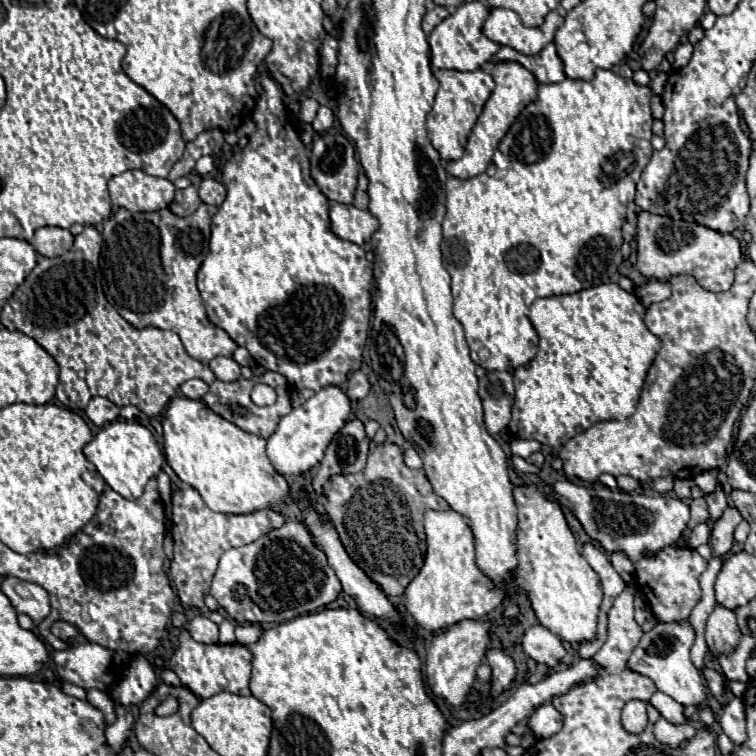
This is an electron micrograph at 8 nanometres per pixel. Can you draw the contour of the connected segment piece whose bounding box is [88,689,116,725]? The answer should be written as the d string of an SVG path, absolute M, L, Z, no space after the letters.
M90 689L88 691L88 703L94 705L96 709L100 709L104 713L106 725L112 725L116 721L116 713L114 713L114 701L110 699L108 693L98 691L98 689Z

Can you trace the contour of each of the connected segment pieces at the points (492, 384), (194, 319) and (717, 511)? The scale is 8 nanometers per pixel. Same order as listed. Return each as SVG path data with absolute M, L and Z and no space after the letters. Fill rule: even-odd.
M488 371L480 379L480 397L484 405L484 423L490 435L500 433L510 423L514 401L514 383L508 371Z
M200 203L200 207L188 217L178 217L170 209L160 209L154 213L132 213L126 209L118 209L114 215L110 215L104 221L104 229L102 229L102 237L104 237L102 275L106 279L108 303L130 325L138 329L152 325L158 329L168 329L168 331L178 333L184 343L186 353L204 365L208 365L218 355L232 357L232 353L238 347L228 337L226 331L222 331L220 327L208 321L202 297L198 295L198 287L196 287L196 273L208 255L210 221L214 213L216 213L216 207L206 205L206 203Z
M718 483L716 489L712 493L704 493L704 499L708 503L708 513L710 513L710 519L718 519L722 515L722 511L726 509L726 493L722 489L722 485Z

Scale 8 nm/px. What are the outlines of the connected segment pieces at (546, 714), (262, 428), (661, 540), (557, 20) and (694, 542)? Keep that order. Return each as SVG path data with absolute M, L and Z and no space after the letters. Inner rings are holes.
M544 703L530 715L528 727L536 739L550 737L562 729L562 715L552 707L552 703Z
M268 371L268 373L262 375L262 377L238 379L238 381L232 381L232 383L214 381L214 383L210 385L210 391L202 397L202 401L204 401L214 413L222 415L224 419L228 419L230 423L238 425L240 429L244 429L244 431L248 431L248 433L254 433L254 435L258 435L258 437L268 439L268 437L274 433L278 421L280 421L284 415L288 415L290 409L292 409L292 405L290 405L290 391L288 391L288 389L290 389L290 385L286 383L286 377L284 377L284 375L278 375L278 373L274 373L274 371ZM256 383L268 383L270 387L276 389L278 401L276 401L272 407L258 407L258 405L252 403L250 391L252 391L252 387L254 387Z
M570 481L554 483L556 493L566 497L576 511L586 535L604 547L606 553L624 553L630 561L638 561L650 553L660 553L664 547L674 545L690 519L690 509L684 501L666 495L644 495L638 491L624 493L608 487L584 487Z
M494 7L482 31L500 45L508 45L524 55L534 55L554 41L554 31L562 25L562 19L562 13L550 11L542 27L526 27L514 11Z
M702 523L702 525L696 525L696 527L694 527L694 531L692 531L692 537L690 537L690 543L688 543L688 547L696 549L698 545L702 545L702 543L708 543L708 537L710 537L710 529L708 529L708 525L706 525L706 523Z

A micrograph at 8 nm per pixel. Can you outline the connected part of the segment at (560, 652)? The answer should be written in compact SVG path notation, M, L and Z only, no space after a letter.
M532 625L526 629L522 637L522 651L536 663L546 663L548 667L554 667L566 655L562 641L542 625Z

